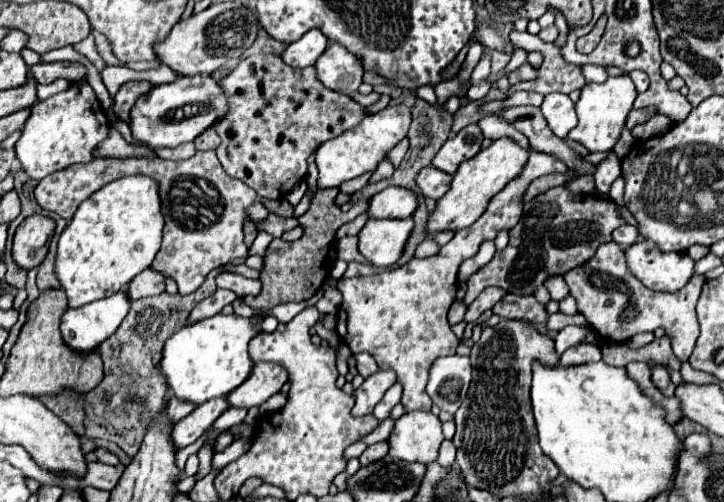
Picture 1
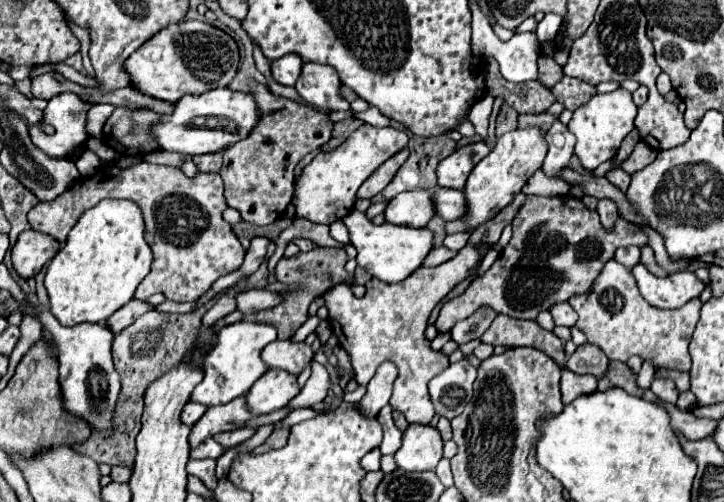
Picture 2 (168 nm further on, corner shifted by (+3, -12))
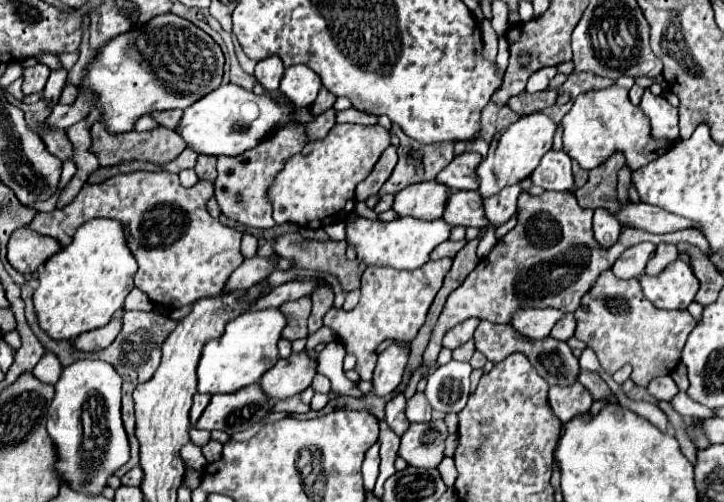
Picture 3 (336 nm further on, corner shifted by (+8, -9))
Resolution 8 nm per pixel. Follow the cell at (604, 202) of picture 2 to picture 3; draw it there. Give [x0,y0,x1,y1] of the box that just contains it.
[594,209,622,249]

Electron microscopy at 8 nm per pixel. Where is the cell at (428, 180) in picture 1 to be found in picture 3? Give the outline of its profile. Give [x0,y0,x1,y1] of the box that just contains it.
[444,191,490,227]

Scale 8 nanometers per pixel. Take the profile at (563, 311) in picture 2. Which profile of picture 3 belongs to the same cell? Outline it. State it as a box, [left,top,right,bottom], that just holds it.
[552,313,576,341]

